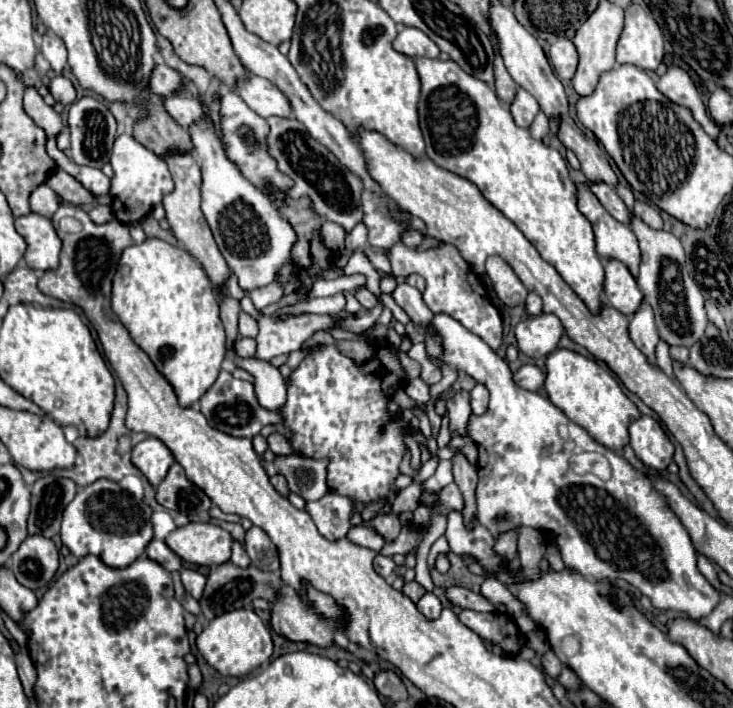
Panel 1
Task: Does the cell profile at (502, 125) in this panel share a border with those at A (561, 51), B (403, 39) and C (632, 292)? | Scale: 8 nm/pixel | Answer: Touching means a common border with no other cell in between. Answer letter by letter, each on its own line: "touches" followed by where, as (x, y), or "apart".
A: apart
B: touches (427, 57)
C: touches (603, 284)

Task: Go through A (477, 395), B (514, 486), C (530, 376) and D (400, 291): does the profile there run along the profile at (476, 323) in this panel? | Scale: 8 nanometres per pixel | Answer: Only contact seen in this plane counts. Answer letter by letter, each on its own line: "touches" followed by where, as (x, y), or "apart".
A: apart
B: touches (467, 329)
C: apart
D: touches (426, 304)

